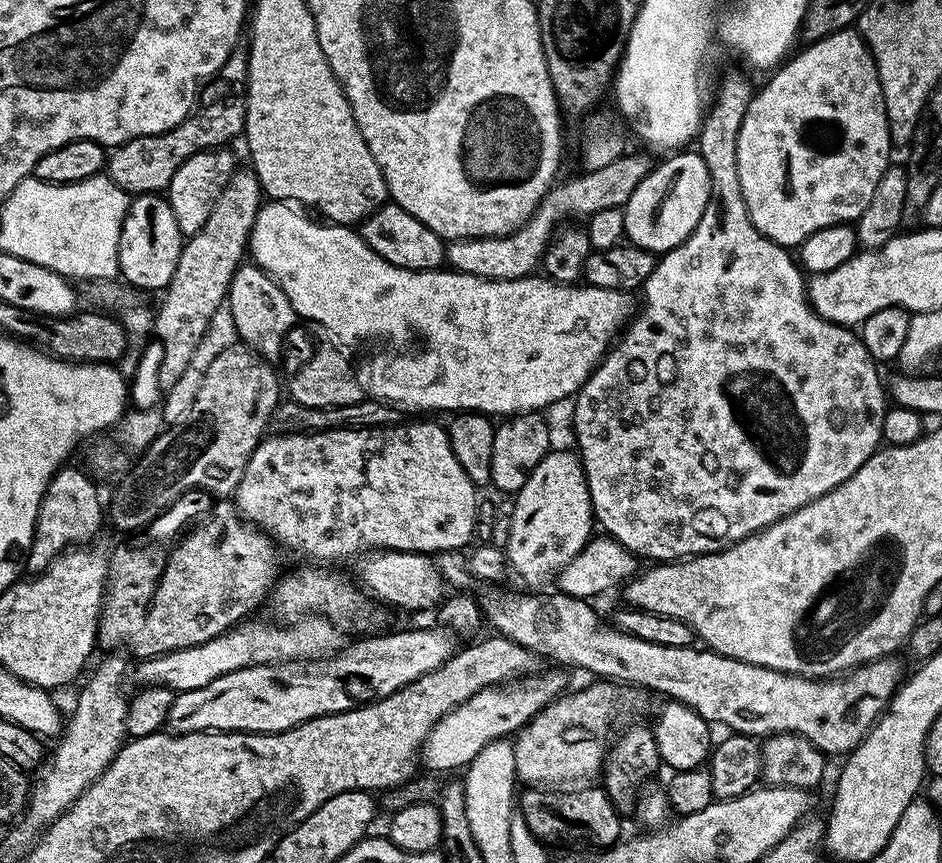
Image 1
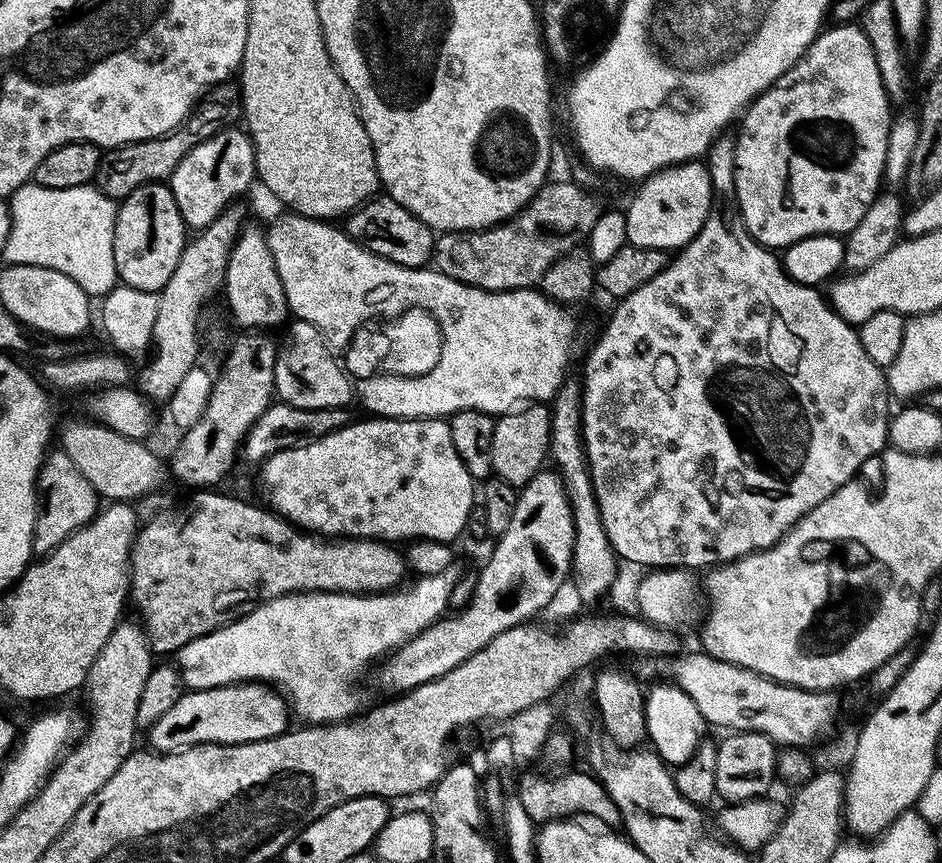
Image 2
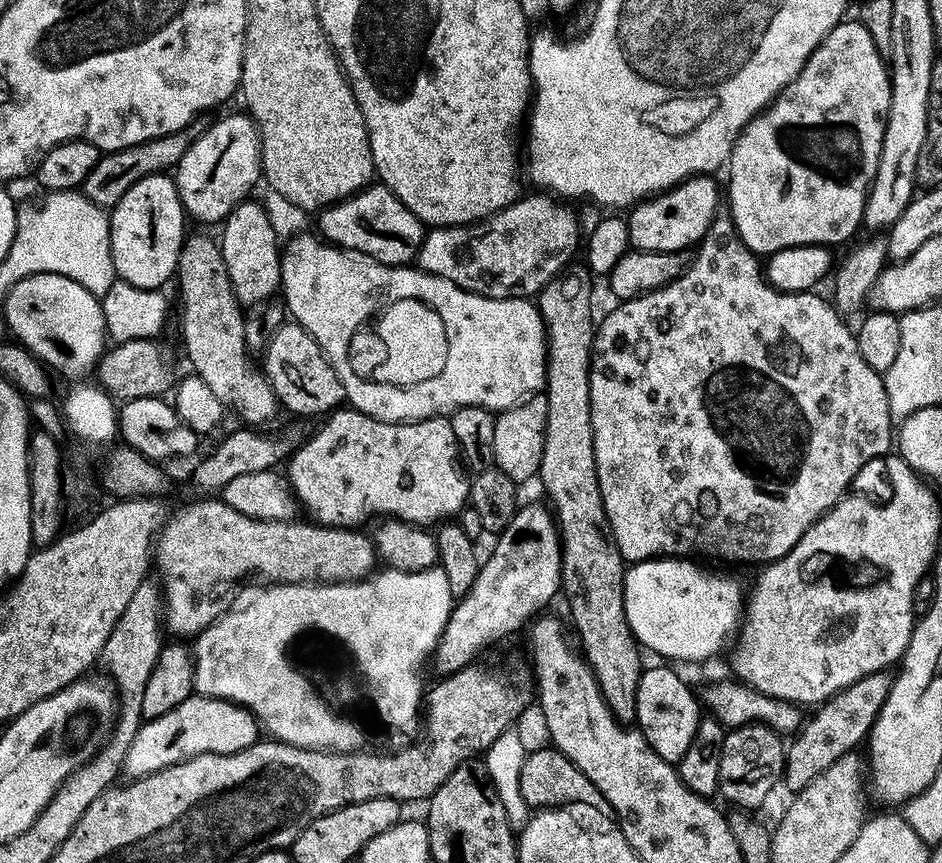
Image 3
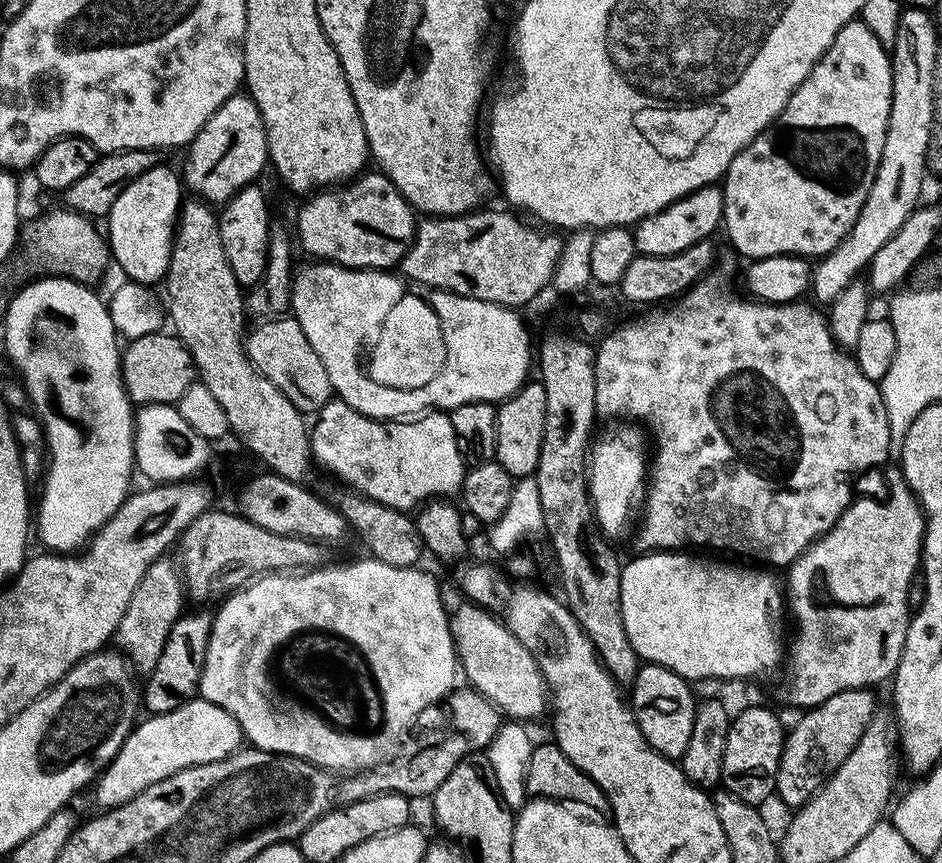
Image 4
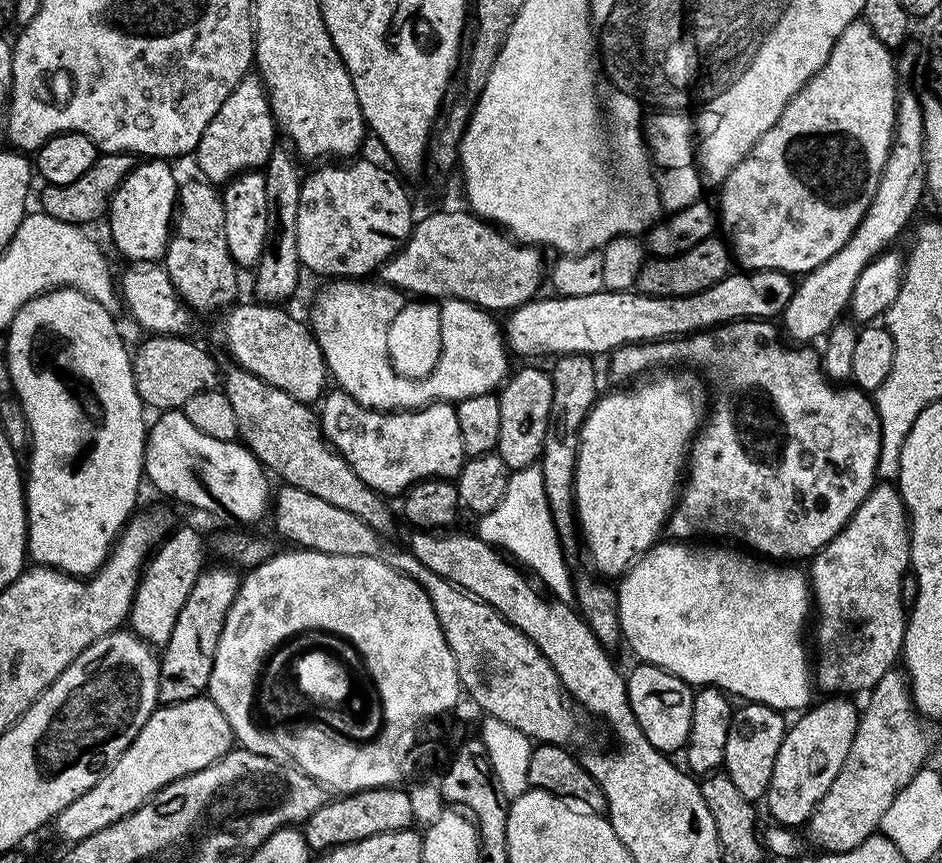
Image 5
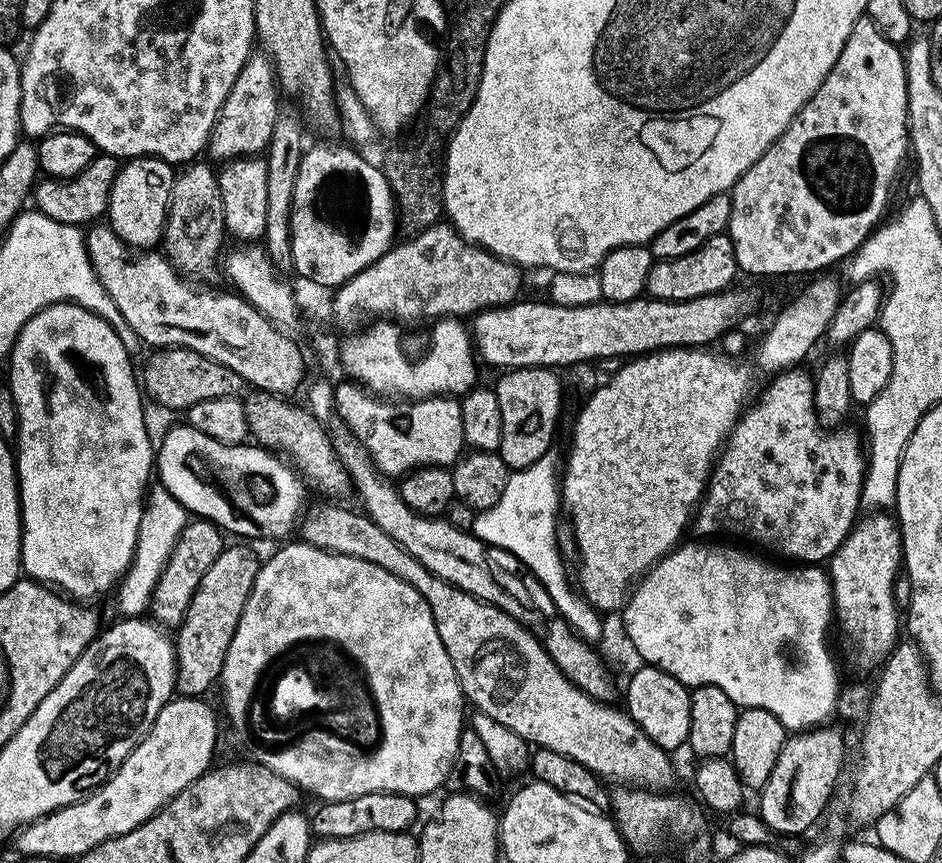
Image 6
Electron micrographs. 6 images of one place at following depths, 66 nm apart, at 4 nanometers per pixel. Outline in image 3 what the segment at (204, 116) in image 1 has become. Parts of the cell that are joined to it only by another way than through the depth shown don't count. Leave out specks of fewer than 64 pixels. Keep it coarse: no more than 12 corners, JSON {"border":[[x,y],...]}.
{"border":[[185,130],[103,153],[83,196],[111,210],[147,176],[175,169]]}

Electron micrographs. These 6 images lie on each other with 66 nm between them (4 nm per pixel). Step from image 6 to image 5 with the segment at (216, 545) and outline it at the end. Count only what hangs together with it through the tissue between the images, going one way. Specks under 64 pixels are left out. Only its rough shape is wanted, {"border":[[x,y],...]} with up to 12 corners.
{"border":[[169,531],[143,569],[126,621],[170,642],[205,568],[203,534]]}

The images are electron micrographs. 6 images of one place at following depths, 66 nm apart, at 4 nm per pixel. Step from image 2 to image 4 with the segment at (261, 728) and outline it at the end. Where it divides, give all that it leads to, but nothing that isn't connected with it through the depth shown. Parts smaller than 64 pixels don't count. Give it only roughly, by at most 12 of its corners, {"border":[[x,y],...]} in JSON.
{"border":[[222,706],[137,723],[95,788],[101,809],[242,744]]}

